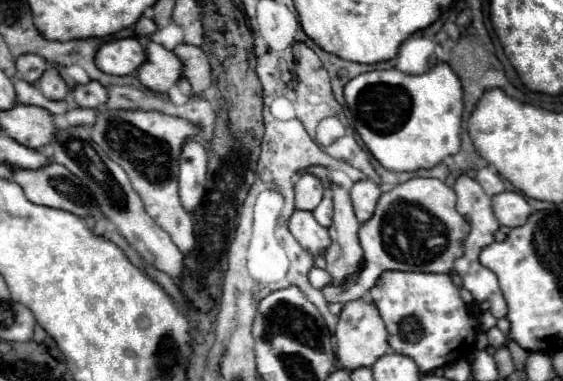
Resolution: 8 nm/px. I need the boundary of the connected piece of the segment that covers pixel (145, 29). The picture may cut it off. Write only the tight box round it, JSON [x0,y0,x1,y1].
[134,17,158,35]

